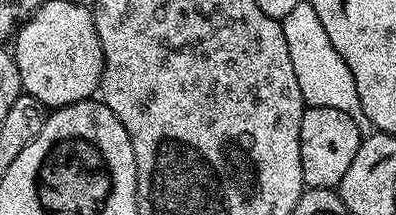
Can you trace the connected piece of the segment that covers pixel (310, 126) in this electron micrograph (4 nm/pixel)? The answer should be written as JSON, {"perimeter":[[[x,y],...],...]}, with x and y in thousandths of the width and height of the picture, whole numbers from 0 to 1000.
{"perimeter":[[[813,493],[773,502],[765,558],[755,577],[755,726],[773,870],[795,884],[859,870],[876,777],[886,767],[886,744],[896,744],[896,707],[907,707],[914,637],[896,558],[886,558],[876,521]]]}

